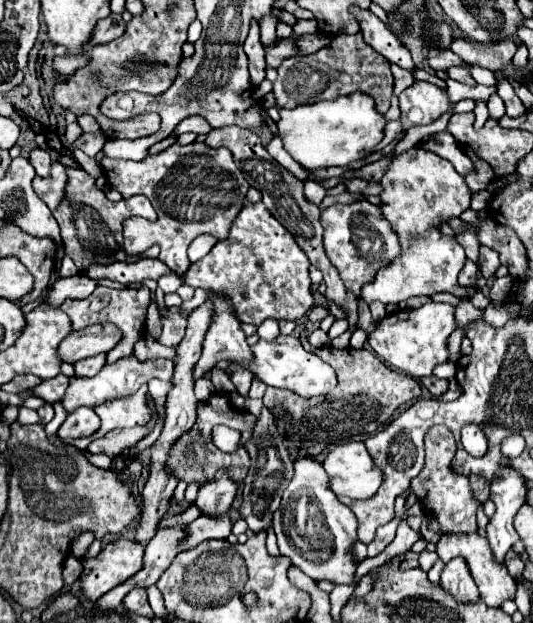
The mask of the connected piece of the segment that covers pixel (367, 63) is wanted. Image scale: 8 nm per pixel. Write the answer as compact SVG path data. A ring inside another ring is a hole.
M362 33L338 35L330 41L328 47L320 49L314 55L286 57L278 67L278 77L272 87L278 109L292 109L322 99L336 99L340 95L350 95L354 91L370 93L380 113L388 111L390 97L394 91L394 77L390 71L390 63L370 45L366 45Z

